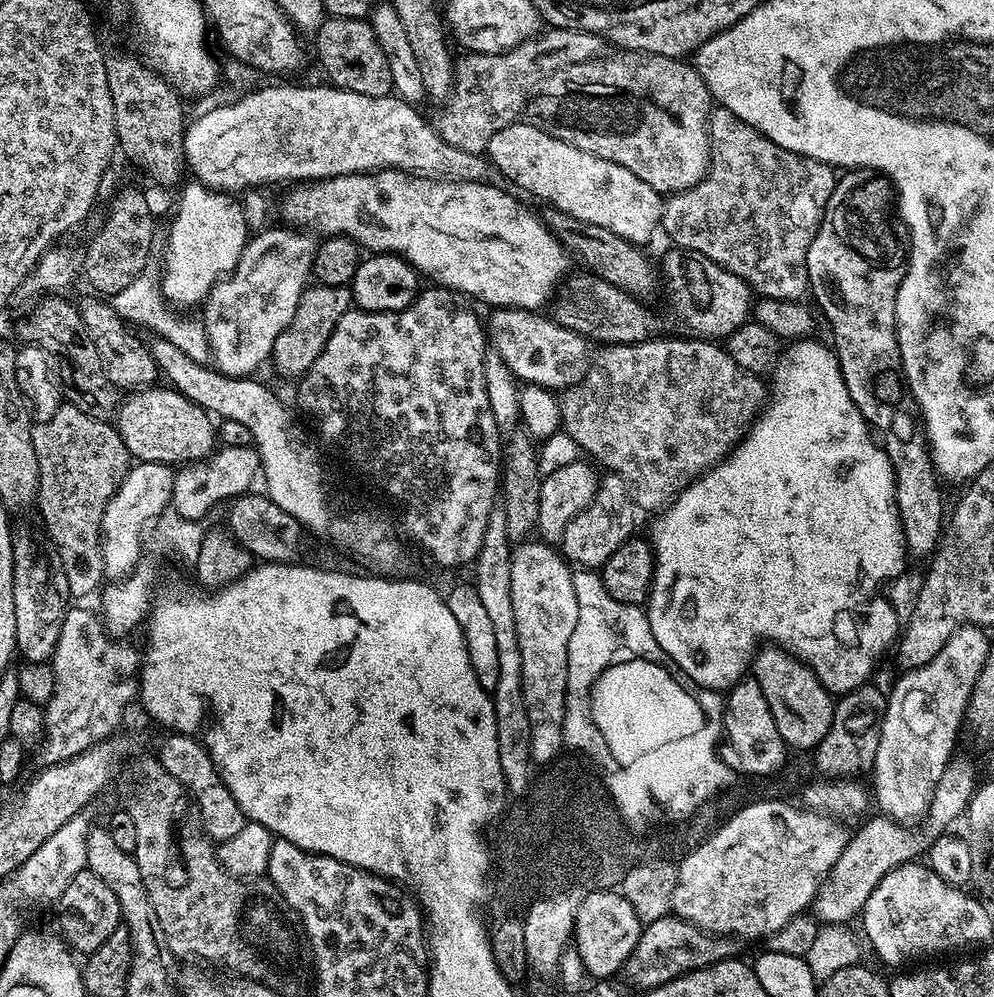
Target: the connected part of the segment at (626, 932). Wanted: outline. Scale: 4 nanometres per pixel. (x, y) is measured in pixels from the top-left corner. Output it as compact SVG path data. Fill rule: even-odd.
M619 891L589 892L581 895L576 911L574 949L581 956L585 973L596 980L615 977L623 969L626 958L630 958L630 950L638 946L641 927L634 906L630 906L630 902L626 902L626 898Z

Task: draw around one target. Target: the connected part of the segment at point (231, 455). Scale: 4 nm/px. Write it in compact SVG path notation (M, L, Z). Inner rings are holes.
M230 446L221 447L213 451L212 455L201 462L184 466L175 473L173 478L173 492L171 511L182 520L203 521L207 512L215 504L223 505L238 496L245 495L252 483L257 483L260 471L260 456L255 447ZM224 500L224 501L223 501Z

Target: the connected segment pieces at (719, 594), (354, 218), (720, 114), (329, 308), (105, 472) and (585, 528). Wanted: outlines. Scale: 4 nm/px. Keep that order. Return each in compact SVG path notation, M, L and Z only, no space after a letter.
M809 338L787 345L778 365L780 397L776 401L773 399L772 406L770 404L756 417L756 423L749 429L748 435L732 449L727 460L715 464L710 471L686 486L686 490L677 494L676 499L655 517L656 529L650 535L650 543L656 558L656 569L652 575L652 590L646 601L650 630L658 646L662 646L665 657L669 661L672 659L693 680L691 683L701 689L727 690L737 684L749 671L750 661L758 646L756 640L762 638L764 642L775 642L791 656L803 660L806 667L816 673L829 694L843 694L854 690L859 684L869 683L871 676L868 675L877 671L881 663L880 655L888 647L891 649L897 639L898 625L891 602L887 595L876 596L880 587L883 589L896 579L902 568L900 563L906 559L899 510L896 508L896 469L887 451L872 441L873 433L869 425L858 406L854 406L850 390L846 390L835 351L825 344L819 344L816 338Z
M385 170L332 176L299 188L302 189L292 196L292 220L296 223L293 225L312 226L316 220L315 227L321 233L348 236L372 254L401 256L421 277L429 276L433 285L459 292L473 301L481 300L496 308L540 310L557 295L556 287L568 272L570 253L559 237L522 201L495 188L492 182L455 184L452 180L427 180L410 172Z
M716 106L708 113L708 170L697 184L681 192L673 192L663 201L659 227L676 243L673 245L677 249L697 252L710 258L710 262L730 270L730 274L745 280L757 297L769 296L775 300L800 300L803 297L803 292L805 295L809 291L808 274L810 269L806 266L806 254L810 250L810 242L814 242L816 232L820 229L820 219L824 217L824 211L830 202L830 194L836 189L837 179L837 173L832 165L823 164L814 158L806 158L802 154L794 154L790 150L778 146L778 142L766 138L766 134L762 134L757 128L742 122L742 118L738 118L738 114Z
M319 282L305 287L298 298L294 318L291 318L289 324L278 334L273 344L271 364L284 376L303 377L304 373L310 370L310 366L314 366L318 354L322 354L326 342L330 342L330 334L334 334L334 326L338 326L342 314L349 312L353 304L351 287L326 286Z
M67 402L61 403L58 414L50 418L50 422L36 424L32 430L34 454L38 454L38 474L40 489L36 495L36 504L40 508L40 516L44 519L44 528L56 547L56 556L60 559L60 568L64 571L64 584L67 595L88 596L97 591L105 583L103 554L100 549L100 523L103 511L111 496L119 490L119 486L128 474L130 457L128 448L119 431L109 421L90 418L78 406Z
M604 474L599 477L596 493L588 506L566 526L562 541L562 552L573 565L584 570L603 569L605 562L622 546L622 542L633 539L636 528L637 509L632 503L632 494L621 476Z

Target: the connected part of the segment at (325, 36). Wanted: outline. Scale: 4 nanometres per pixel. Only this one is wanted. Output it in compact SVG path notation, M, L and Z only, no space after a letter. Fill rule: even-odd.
M328 16L315 32L314 41L329 85L367 96L387 96L392 92L390 62L386 62L386 54L382 54L382 46L378 46L378 38L367 19Z

